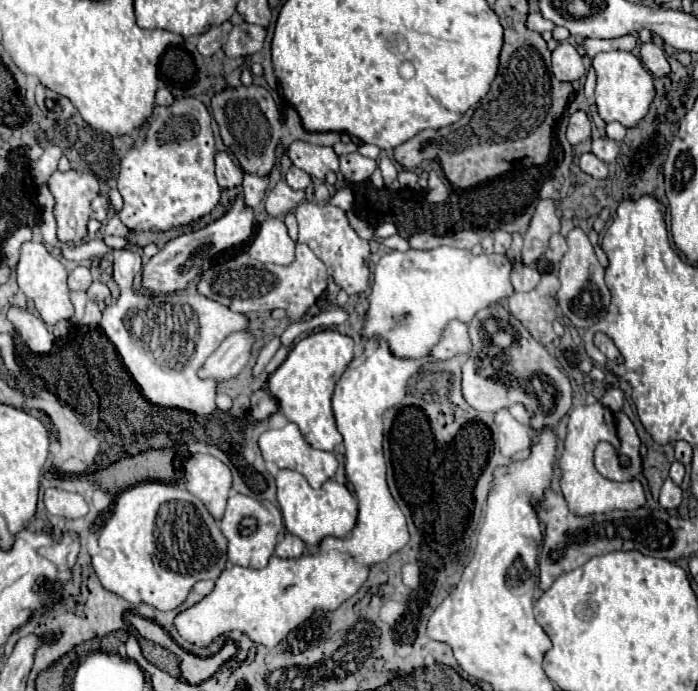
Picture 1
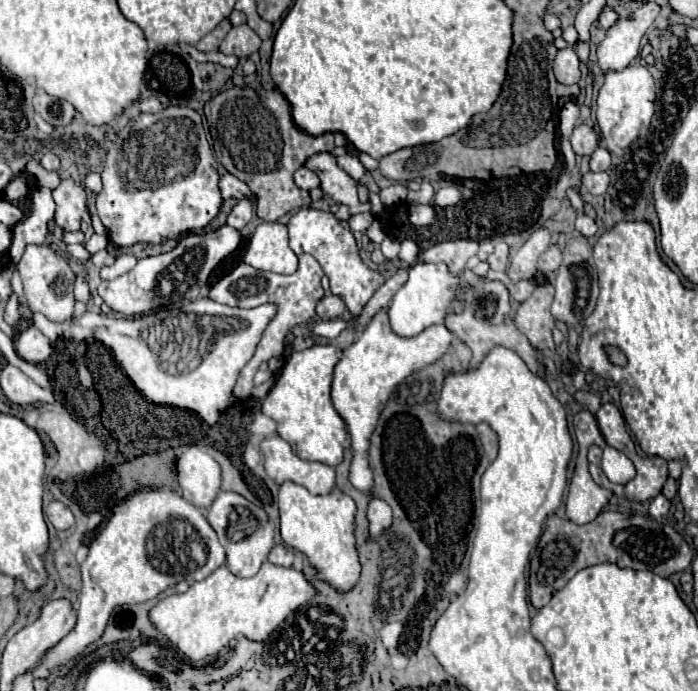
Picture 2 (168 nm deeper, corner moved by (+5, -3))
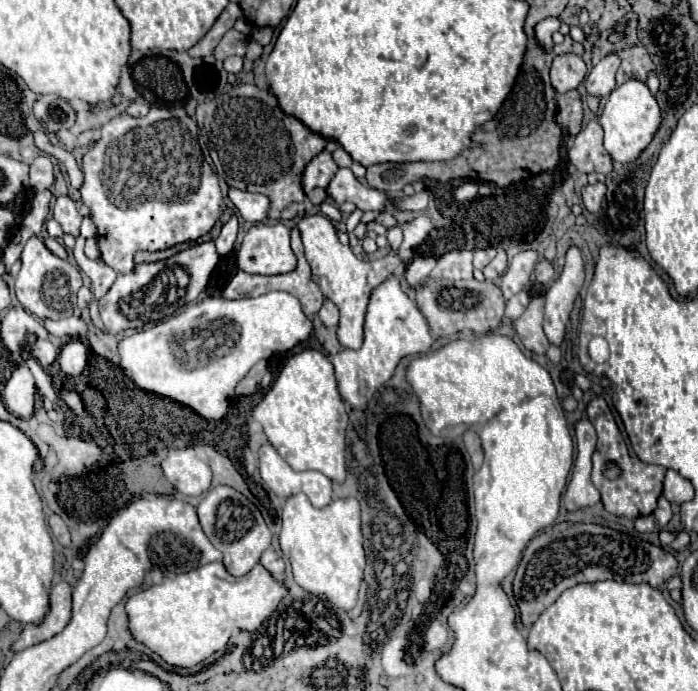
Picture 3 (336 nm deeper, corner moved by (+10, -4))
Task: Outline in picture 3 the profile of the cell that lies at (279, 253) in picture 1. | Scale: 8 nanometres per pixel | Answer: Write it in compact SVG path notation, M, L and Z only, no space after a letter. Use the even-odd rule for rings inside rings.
M283 222L253 226L237 252L237 266L249 274L285 274L297 266Z

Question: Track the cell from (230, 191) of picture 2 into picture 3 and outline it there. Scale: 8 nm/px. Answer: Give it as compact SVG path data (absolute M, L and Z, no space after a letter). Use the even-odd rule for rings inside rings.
M231 188L229 190L229 198L237 206L239 214L243 216L243 220L247 220L251 224L267 220L269 198L265 194L251 194L251 192L243 192L243 190Z

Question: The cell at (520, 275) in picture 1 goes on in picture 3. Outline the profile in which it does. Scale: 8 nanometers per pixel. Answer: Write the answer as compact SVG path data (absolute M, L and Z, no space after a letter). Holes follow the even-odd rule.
M519 292L517 296L513 296L513 298L507 302L505 316L515 322L515 320L521 316L521 312L527 308L527 304L529 304L529 294L527 294L527 292Z

